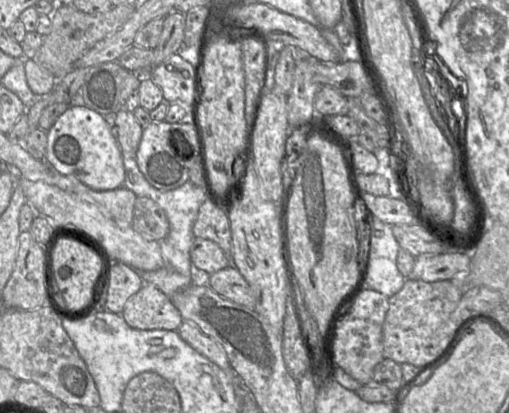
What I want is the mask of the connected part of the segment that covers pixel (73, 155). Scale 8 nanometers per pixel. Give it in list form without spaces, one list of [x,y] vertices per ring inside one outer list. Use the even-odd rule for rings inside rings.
[[[71,105],[47,131],[45,161],[53,169],[75,178],[96,191],[108,191],[123,186],[125,169],[123,154],[117,139],[103,115],[85,105]]]

